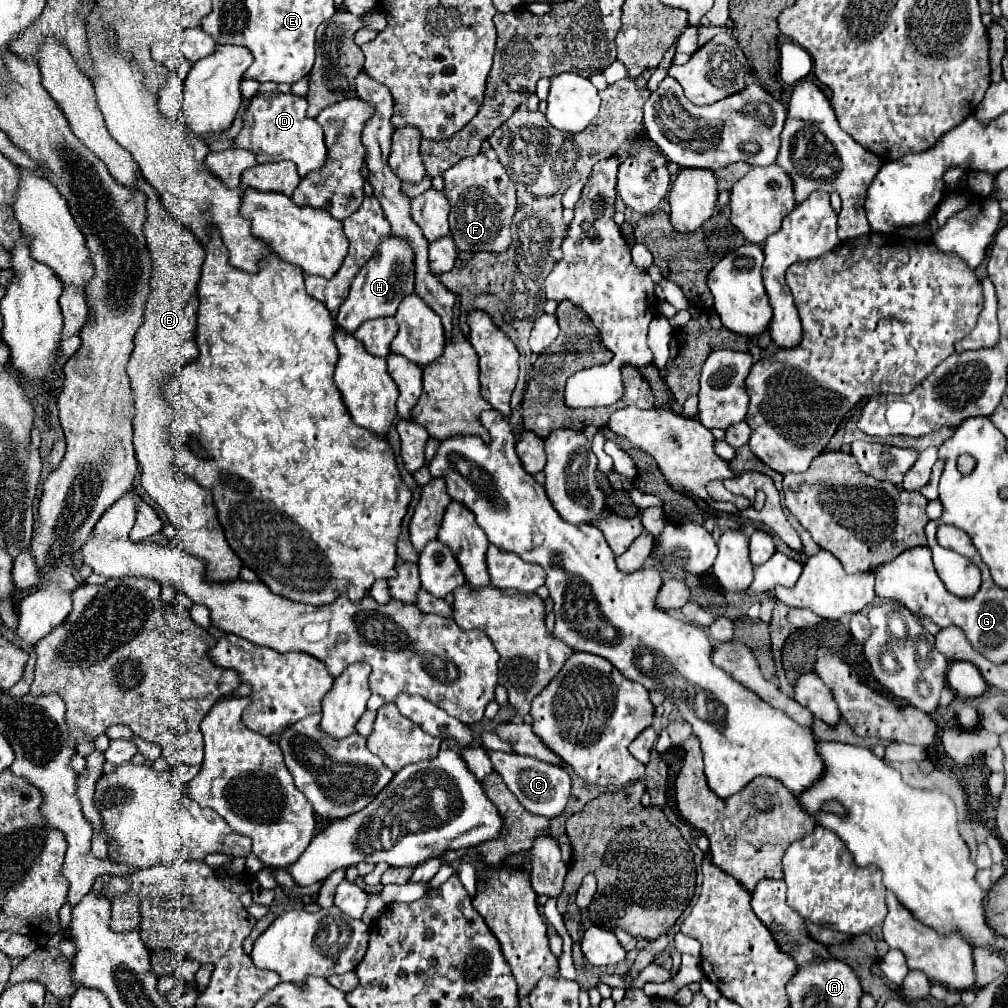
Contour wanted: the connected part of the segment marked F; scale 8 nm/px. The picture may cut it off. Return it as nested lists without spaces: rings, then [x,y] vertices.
[[[483,155],[461,159],[443,175],[445,195],[449,199],[451,237],[461,251],[503,253],[511,247],[511,221],[517,211],[515,185],[499,161],[489,161]]]

